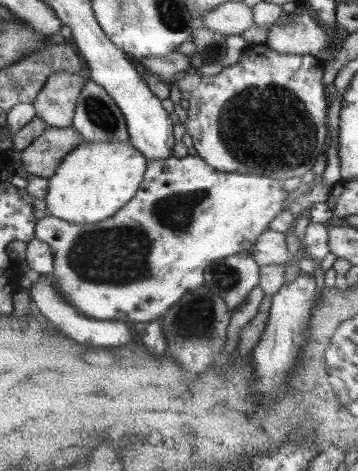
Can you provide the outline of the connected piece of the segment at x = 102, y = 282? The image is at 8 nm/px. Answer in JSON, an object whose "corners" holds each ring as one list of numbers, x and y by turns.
{"corners":[[169,156,146,161,146,173,138,192,115,216,88,224,87,229,85,224,67,223,48,214,39,219,37,237,53,249,54,271,50,276,54,286,82,314,101,321,121,321,121,313,123,321,153,321,187,292,203,286,205,269,213,260,252,252,258,243,257,237,283,211,285,201,288,201,287,211,291,211,296,220,313,203,327,202,329,192,316,188,301,194,285,193,280,179,216,170,199,156]]}

